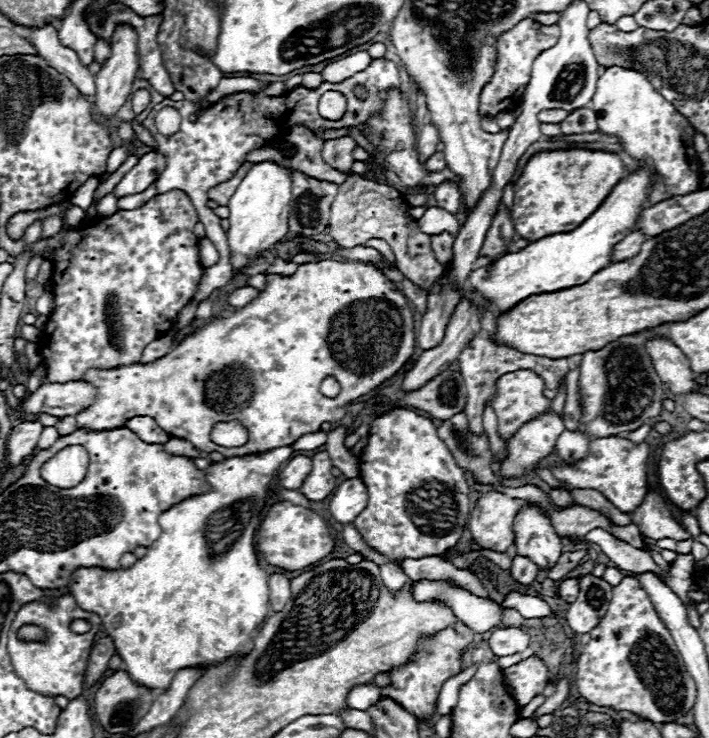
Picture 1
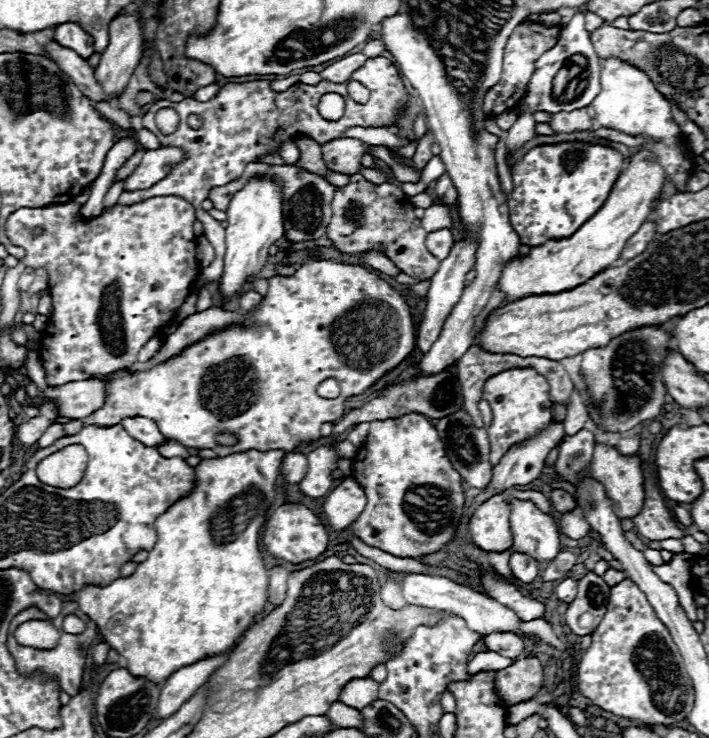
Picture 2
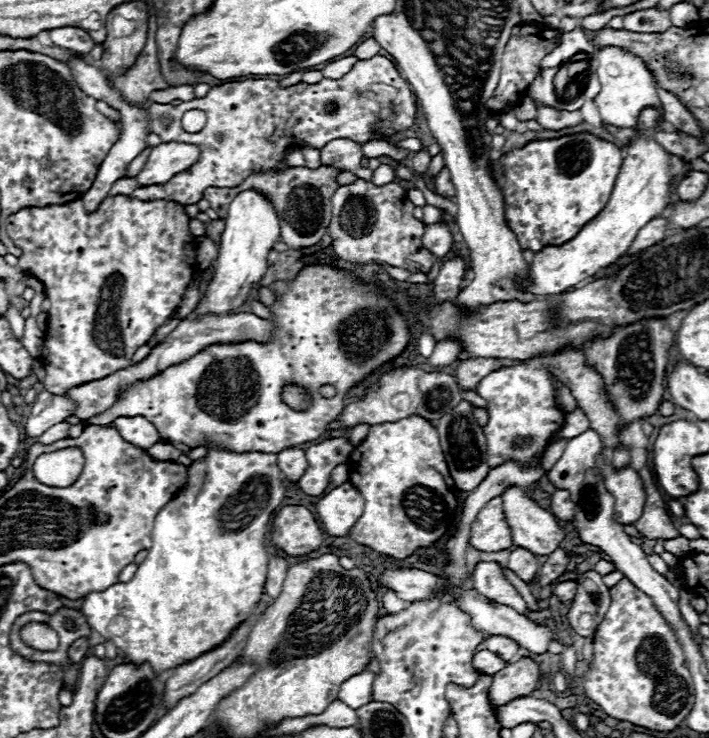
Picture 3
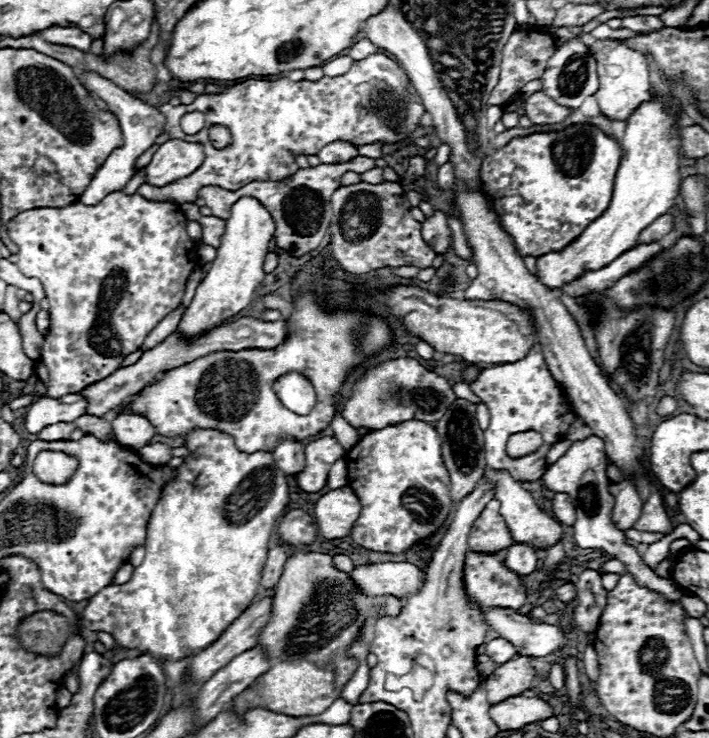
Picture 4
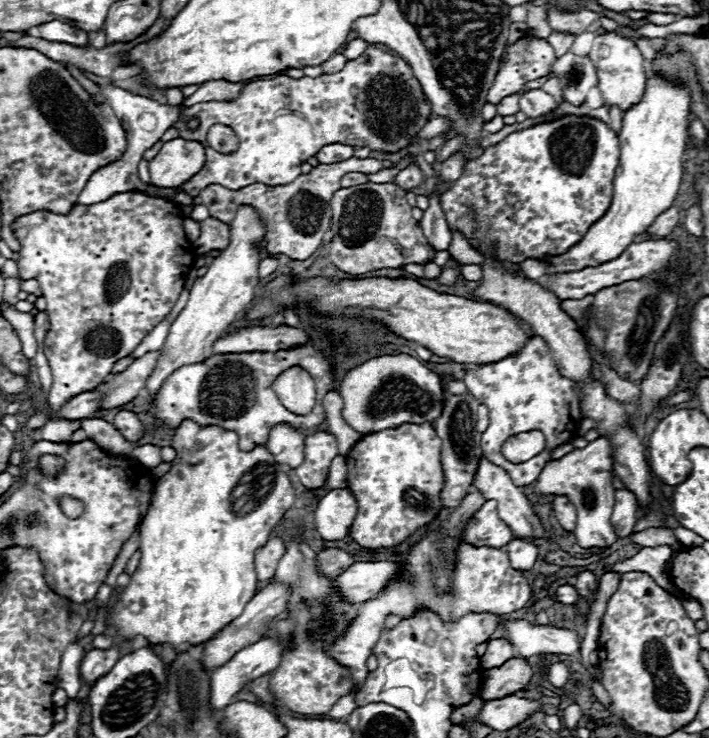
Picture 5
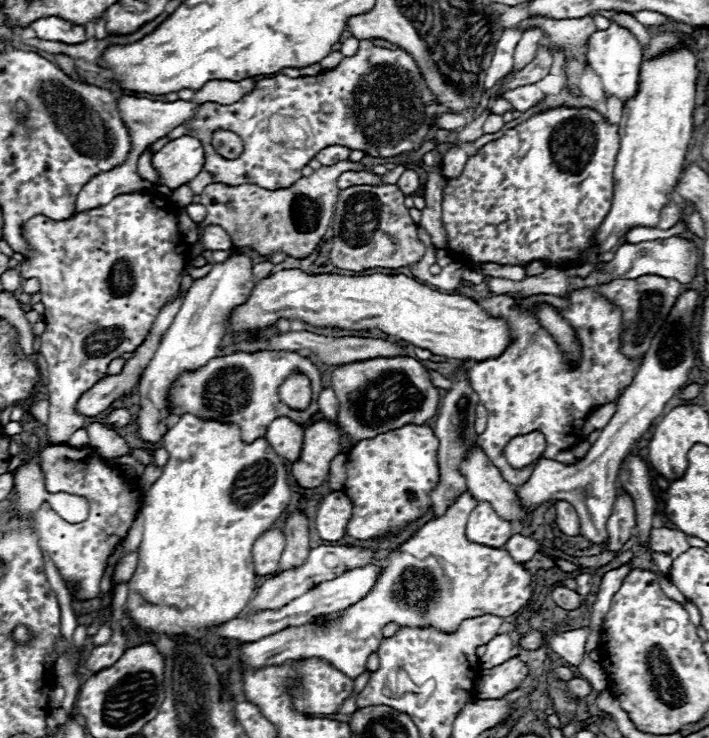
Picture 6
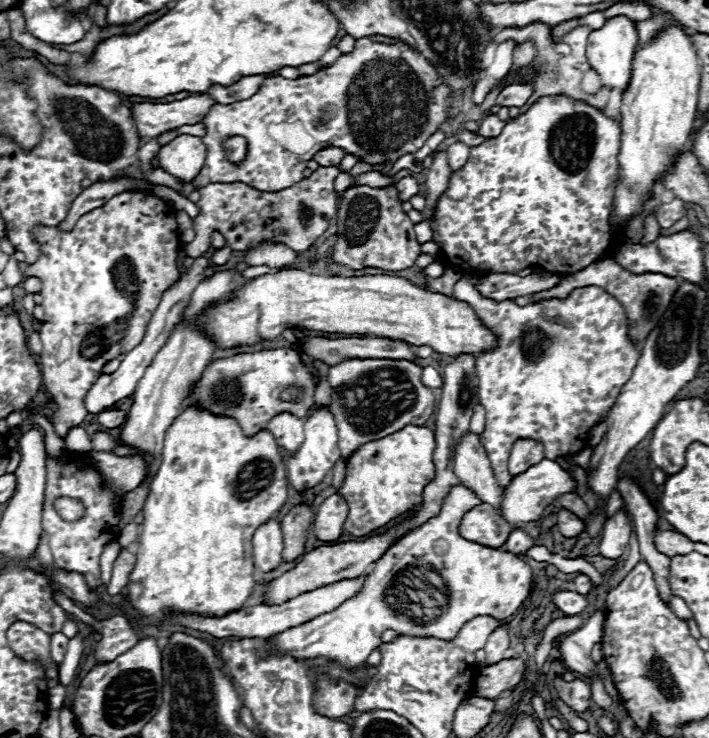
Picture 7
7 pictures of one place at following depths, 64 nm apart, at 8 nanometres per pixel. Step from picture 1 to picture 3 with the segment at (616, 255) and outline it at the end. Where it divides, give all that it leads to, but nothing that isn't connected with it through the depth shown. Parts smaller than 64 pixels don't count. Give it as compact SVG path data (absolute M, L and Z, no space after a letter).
M654 218L644 228L640 228L640 232L636 234L636 240L630 244L626 254L638 254L640 250L644 250L644 248L656 244L658 240L662 240L664 236L666 236L666 220Z

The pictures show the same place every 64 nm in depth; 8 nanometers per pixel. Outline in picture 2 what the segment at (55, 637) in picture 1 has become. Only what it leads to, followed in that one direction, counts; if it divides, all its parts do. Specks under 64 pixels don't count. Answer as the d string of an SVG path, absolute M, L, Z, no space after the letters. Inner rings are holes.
M68 600L68 602L62 604L62 612L60 612L60 616L56 616L56 618L48 618L46 612L42 612L42 610L36 608L36 606L30 606L30 608L22 610L20 614L16 614L16 616L12 618L12 622L10 622L10 630L8 630L8 650L10 650L12 658L14 658L14 662L16 662L20 674L26 676L26 674L32 674L32 672L38 670L38 672L46 674L48 678L56 678L58 684L60 684L60 690L62 690L62 692L66 692L68 696L76 696L76 694L82 690L82 676L84 676L84 668L86 668L86 656L88 656L90 646L94 644L96 638L98 638L96 622L94 622L90 616L86 616L84 612L80 612L80 608L78 608L76 602ZM68 614L74 614L74 616L78 616L80 620L86 622L86 630L84 630L82 634L68 634L68 632L62 630L62 622L64 622L64 618L66 618ZM28 620L48 620L48 622L60 632L58 646L54 646L54 648L50 648L50 650L38 650L38 648L20 646L20 644L16 642L16 638L14 638L14 630L16 630L20 624L28 622Z

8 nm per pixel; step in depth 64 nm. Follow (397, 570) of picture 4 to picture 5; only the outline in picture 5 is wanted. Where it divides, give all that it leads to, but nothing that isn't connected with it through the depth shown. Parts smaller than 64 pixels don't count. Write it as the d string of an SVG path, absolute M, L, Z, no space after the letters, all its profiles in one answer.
M356 562L338 576L338 588L350 602L378 596L400 572L398 562Z

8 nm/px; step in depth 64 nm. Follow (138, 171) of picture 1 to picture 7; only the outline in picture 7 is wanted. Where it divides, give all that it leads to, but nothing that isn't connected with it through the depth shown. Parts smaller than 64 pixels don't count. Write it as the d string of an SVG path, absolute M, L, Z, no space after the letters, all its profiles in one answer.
M190 134L174 138L170 144L162 146L156 154L158 166L180 182L192 182L202 170L204 158L206 146L202 144L202 138Z

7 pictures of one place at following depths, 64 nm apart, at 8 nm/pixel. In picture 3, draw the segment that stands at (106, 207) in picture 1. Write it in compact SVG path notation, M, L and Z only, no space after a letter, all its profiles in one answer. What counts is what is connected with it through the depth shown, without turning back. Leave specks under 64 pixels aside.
M124 178L124 180L118 180L118 182L110 188L108 196L116 196L116 194L130 194L134 188L136 188L134 178Z

